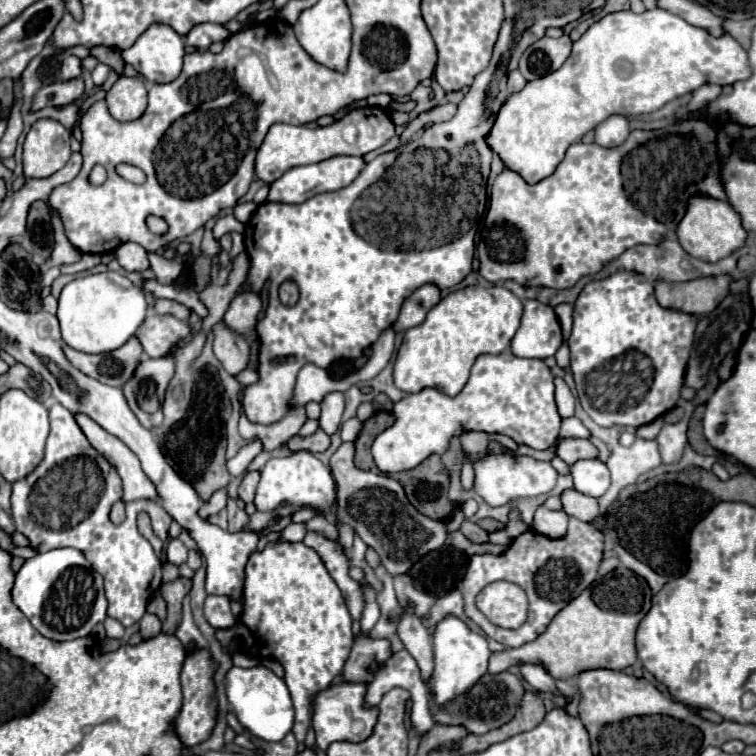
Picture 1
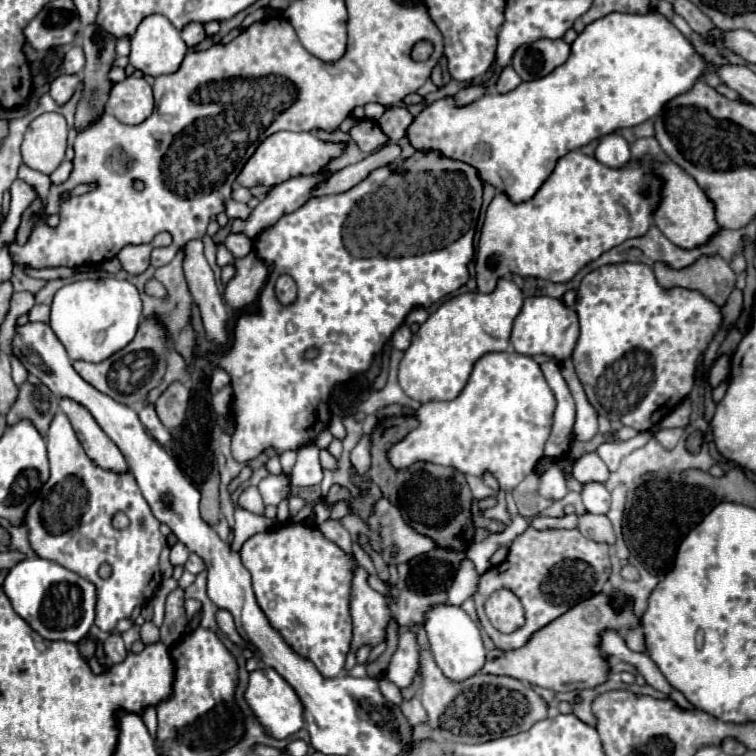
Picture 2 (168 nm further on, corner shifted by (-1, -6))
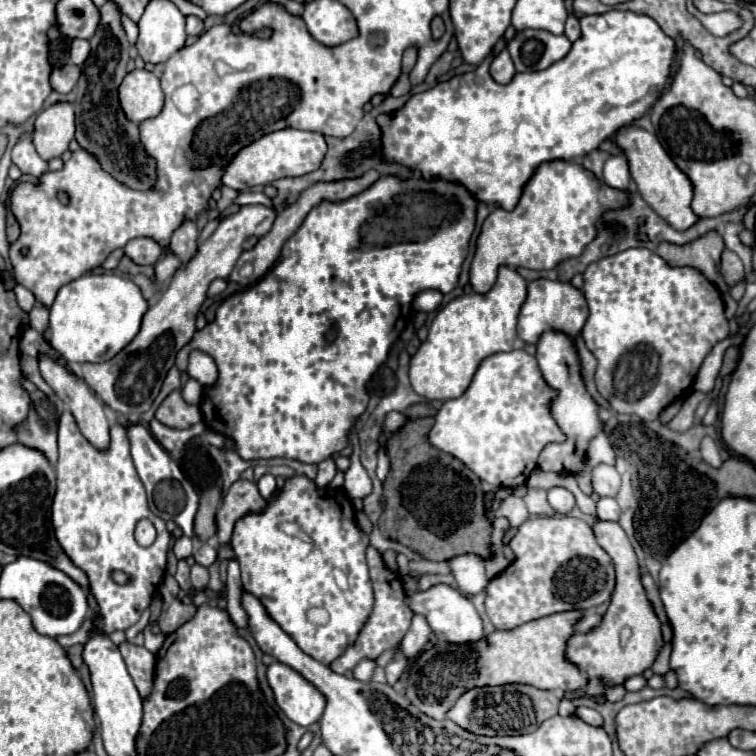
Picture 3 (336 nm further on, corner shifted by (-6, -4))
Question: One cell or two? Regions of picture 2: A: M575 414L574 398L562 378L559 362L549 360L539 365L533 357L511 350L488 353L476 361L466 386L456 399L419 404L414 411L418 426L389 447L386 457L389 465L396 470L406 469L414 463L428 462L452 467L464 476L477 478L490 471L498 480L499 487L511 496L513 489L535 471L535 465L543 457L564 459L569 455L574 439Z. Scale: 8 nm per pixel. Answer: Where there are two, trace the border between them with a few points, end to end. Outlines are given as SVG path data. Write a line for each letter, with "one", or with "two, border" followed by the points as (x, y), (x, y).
A: two, border (541, 365), (543, 376), (555, 400), (543, 456)

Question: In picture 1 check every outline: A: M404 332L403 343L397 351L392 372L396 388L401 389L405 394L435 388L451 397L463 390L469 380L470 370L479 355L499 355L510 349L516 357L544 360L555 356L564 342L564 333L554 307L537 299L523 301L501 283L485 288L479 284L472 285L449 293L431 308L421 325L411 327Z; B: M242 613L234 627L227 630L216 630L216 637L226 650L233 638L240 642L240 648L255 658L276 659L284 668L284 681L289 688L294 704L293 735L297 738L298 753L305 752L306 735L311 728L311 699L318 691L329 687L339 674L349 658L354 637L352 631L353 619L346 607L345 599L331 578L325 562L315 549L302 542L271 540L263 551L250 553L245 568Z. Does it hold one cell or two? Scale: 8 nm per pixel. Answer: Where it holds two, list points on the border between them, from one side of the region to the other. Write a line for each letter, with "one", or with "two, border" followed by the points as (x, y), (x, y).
A: two, border (523, 301), (519, 325), (510, 339), (509, 348)
B: one

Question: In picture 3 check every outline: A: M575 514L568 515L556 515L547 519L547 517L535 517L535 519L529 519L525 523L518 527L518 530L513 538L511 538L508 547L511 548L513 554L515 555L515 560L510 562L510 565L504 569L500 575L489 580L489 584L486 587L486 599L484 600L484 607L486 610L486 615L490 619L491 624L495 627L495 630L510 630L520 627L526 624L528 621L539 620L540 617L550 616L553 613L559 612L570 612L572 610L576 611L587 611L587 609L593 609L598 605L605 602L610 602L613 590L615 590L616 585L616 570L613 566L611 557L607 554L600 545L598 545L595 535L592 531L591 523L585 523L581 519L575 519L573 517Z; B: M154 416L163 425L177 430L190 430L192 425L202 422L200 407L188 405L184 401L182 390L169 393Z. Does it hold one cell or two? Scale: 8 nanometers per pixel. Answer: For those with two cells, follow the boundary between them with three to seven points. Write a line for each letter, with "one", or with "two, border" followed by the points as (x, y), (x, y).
A: one
B: one

